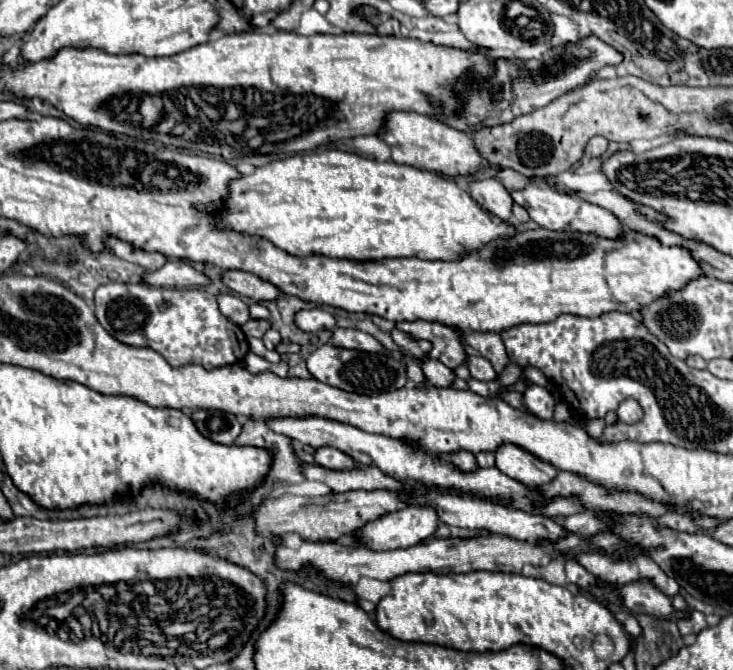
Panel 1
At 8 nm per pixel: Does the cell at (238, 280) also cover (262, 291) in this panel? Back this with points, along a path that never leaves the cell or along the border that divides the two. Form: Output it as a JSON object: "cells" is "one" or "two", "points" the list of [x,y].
{"cells":"one","points":[[251,281]]}

